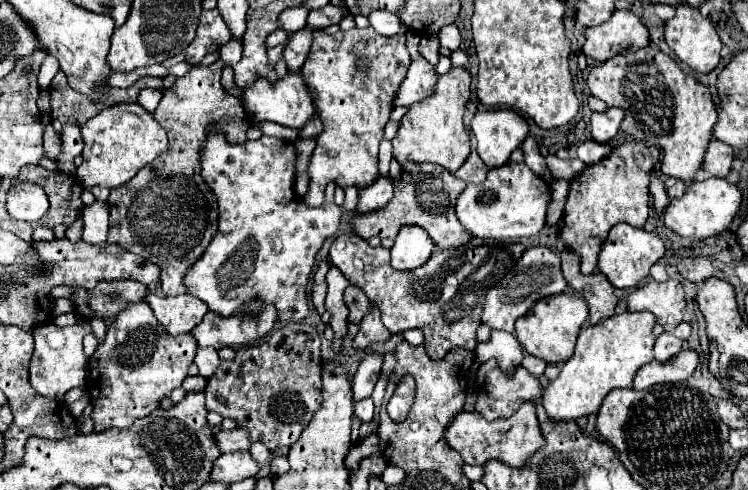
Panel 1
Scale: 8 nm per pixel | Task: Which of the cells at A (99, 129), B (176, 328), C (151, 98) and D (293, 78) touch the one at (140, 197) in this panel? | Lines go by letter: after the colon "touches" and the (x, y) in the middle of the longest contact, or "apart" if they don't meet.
A: touches (155, 158)
B: touches (176, 295)
C: touches (159, 102)
D: touches (245, 110)

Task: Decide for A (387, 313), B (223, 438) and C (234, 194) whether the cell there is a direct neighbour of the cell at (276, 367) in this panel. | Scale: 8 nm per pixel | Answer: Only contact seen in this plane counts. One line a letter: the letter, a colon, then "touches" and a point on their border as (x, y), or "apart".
A: apart
B: touches (247, 431)
C: touches (294, 321)

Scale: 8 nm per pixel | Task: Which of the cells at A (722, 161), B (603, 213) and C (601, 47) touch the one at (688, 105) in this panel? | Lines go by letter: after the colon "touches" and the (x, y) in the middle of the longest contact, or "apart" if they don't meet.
A: touches (705, 152)
B: touches (650, 144)
C: touches (624, 51)

